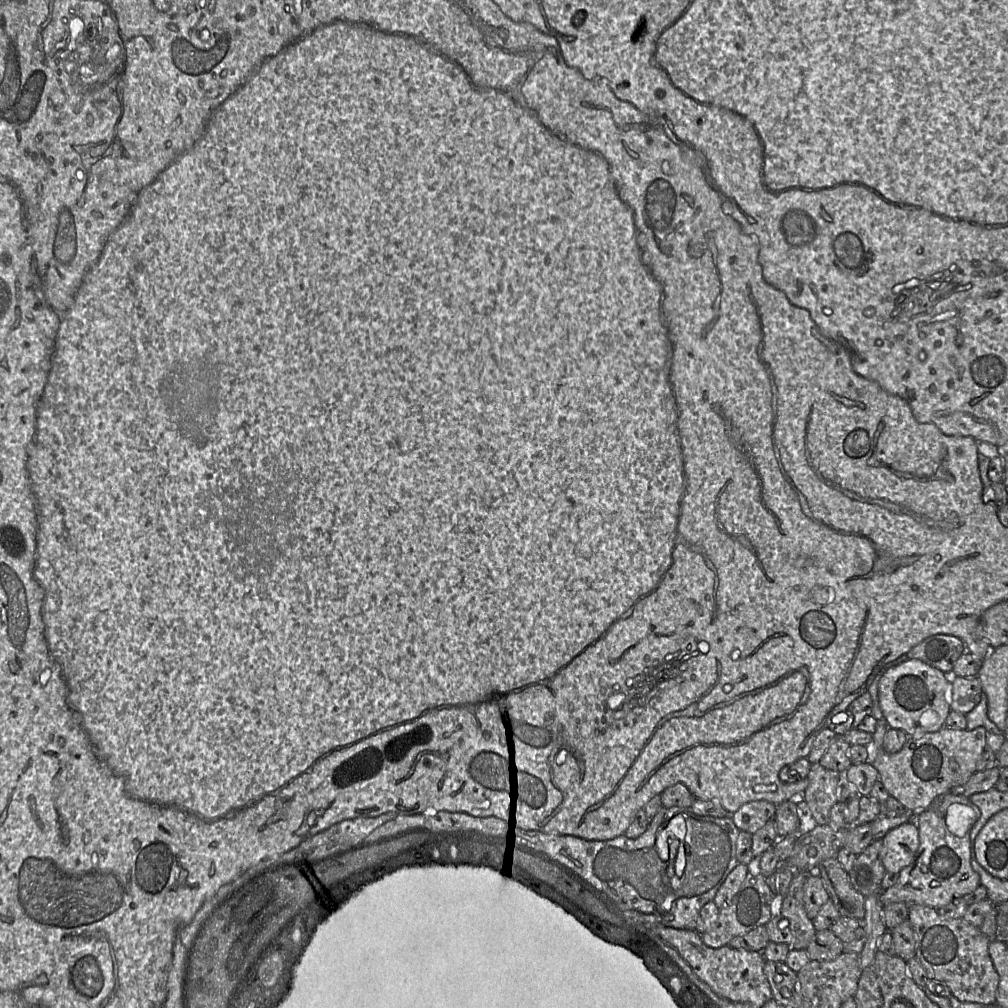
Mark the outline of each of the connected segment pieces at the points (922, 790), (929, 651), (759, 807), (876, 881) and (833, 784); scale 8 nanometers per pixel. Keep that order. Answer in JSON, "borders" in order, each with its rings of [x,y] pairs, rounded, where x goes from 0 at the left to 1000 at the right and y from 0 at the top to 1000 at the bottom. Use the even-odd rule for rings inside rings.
{"borders":[[[[878,714],[870,716],[862,740],[866,760],[872,766],[872,774],[882,789],[905,807],[921,802],[931,790],[958,777],[969,766],[969,758],[979,741],[980,726],[976,721],[969,721],[966,724],[946,724],[937,720],[929,726],[903,731],[892,746],[883,748],[876,742],[877,731],[882,722]]],[[[930,629],[916,635],[901,648],[901,654],[912,654],[917,658],[944,671],[951,652],[958,646],[956,637],[948,631]]],[[[747,795],[736,799],[727,809],[728,817],[734,824],[750,826],[768,813],[771,799],[763,795]]],[[[869,832],[850,849],[845,863],[841,865],[846,880],[858,890],[875,885],[879,866],[876,849],[876,832]]],[[[813,757],[805,759],[798,793],[812,818],[823,816],[824,802],[832,795],[836,768],[817,762]]]]}

